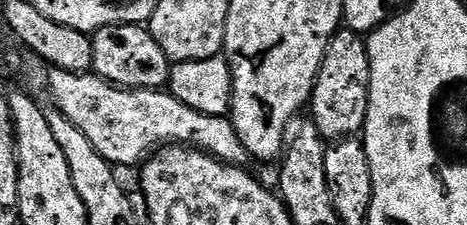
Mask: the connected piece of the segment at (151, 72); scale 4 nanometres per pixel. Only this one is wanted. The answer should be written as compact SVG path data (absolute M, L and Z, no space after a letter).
M120 22L107 28L99 28L91 36L93 40L92 73L114 86L126 90L160 90L169 81L171 63L169 57L155 44L144 25Z

